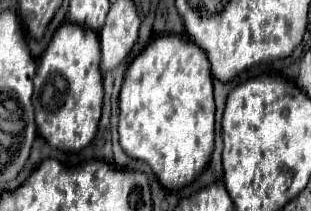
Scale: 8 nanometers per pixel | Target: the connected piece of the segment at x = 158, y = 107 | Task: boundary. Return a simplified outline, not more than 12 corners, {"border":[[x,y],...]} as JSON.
{"border":[[154,38],[120,90],[120,144],[166,190],[214,150],[208,58]]}

